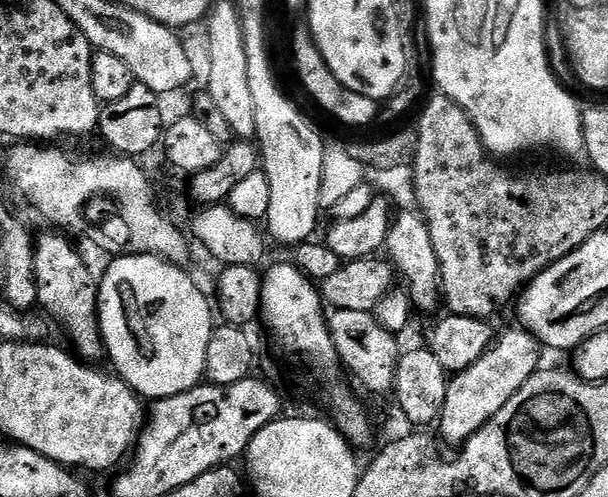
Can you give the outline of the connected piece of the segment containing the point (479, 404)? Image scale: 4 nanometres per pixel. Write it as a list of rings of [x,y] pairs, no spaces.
[[[513,328],[503,333],[501,330],[490,349],[484,351],[480,359],[472,363],[472,367],[449,378],[444,407],[436,422],[436,429],[442,432],[443,442],[446,440],[453,447],[460,447],[472,435],[476,435],[476,431],[480,431],[480,427],[484,427],[484,423],[488,423],[488,419],[492,419],[492,415],[496,415],[496,411],[500,411],[500,407],[504,407],[504,403],[508,403],[508,399],[512,399],[512,395],[524,387],[524,383],[528,383],[532,374],[538,372],[538,360],[544,354],[543,346],[526,329]]]

